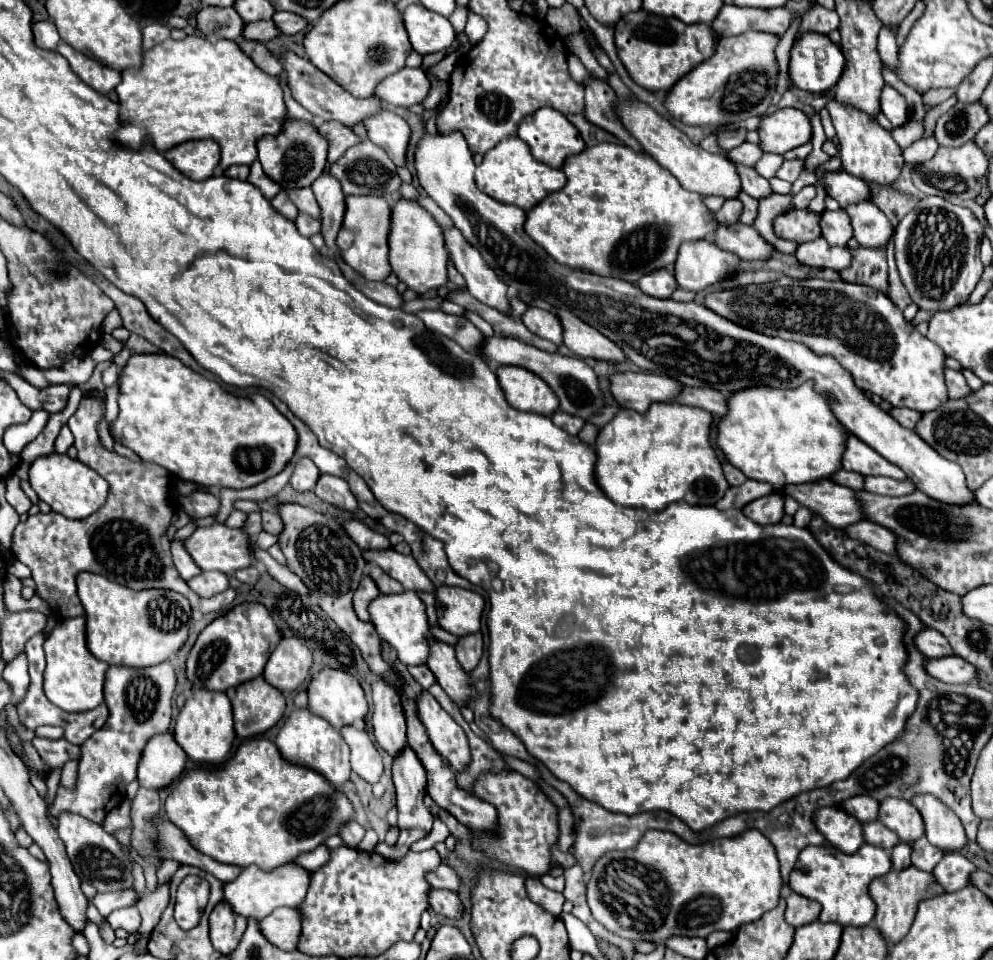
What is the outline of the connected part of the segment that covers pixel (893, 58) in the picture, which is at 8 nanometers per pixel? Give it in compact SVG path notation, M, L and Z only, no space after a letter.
M882 28L878 34L878 54L884 64L898 68L898 46L896 46L896 28Z

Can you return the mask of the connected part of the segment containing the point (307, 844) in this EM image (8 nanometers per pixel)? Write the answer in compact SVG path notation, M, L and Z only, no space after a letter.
M266 738L244 740L236 754L222 766L194 768L184 772L166 798L164 810L168 820L186 834L188 842L198 852L220 864L232 864L240 868L256 864L262 870L274 870L276 866L292 862L298 854L314 850L322 840L334 836L354 812L352 804L342 792L334 790L322 776L318 776L318 772L284 762L276 744Z

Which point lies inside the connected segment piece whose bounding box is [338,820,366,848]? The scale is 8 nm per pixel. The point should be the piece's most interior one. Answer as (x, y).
(353, 833)

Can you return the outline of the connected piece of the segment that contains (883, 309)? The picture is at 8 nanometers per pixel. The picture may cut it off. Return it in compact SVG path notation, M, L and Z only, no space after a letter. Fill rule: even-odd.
M780 276L778 280L762 284L762 286L750 284L750 286L740 286L732 290L712 292L706 296L704 306L738 326L750 328L754 332L762 332L766 336L778 336L784 340L800 342L812 348L812 352L816 352L818 356L836 358L840 366L852 374L854 384L860 390L882 396L882 400L892 406L906 406L918 412L928 412L948 400L948 392L944 384L942 348L938 348L934 342L924 338L910 322L904 320L902 310L898 310L884 292L878 292L874 288L850 284L844 280L840 282L828 282L828 280L818 280L818 278L794 280L788 276ZM834 310L842 310L840 324L836 326L834 326Z

